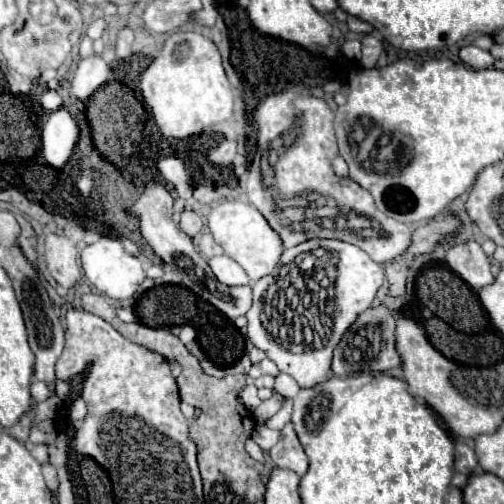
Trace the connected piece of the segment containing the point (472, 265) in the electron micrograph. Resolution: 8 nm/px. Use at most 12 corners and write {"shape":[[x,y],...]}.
{"shape":[[477,241],[447,251],[447,265],[475,291],[493,281]]}

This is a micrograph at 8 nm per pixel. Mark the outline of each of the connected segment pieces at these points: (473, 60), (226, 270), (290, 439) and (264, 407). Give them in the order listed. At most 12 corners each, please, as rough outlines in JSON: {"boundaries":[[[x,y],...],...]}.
{"boundaries":[[[461,47],[459,59],[471,69],[487,69],[495,61],[489,51]],[[227,255],[209,259],[213,275],[223,285],[249,283],[245,273]],[[291,423],[281,429],[279,443],[269,451],[273,463],[307,473],[309,459]],[[273,393],[271,399],[253,411],[257,423],[265,423],[281,409],[283,397]]]}

